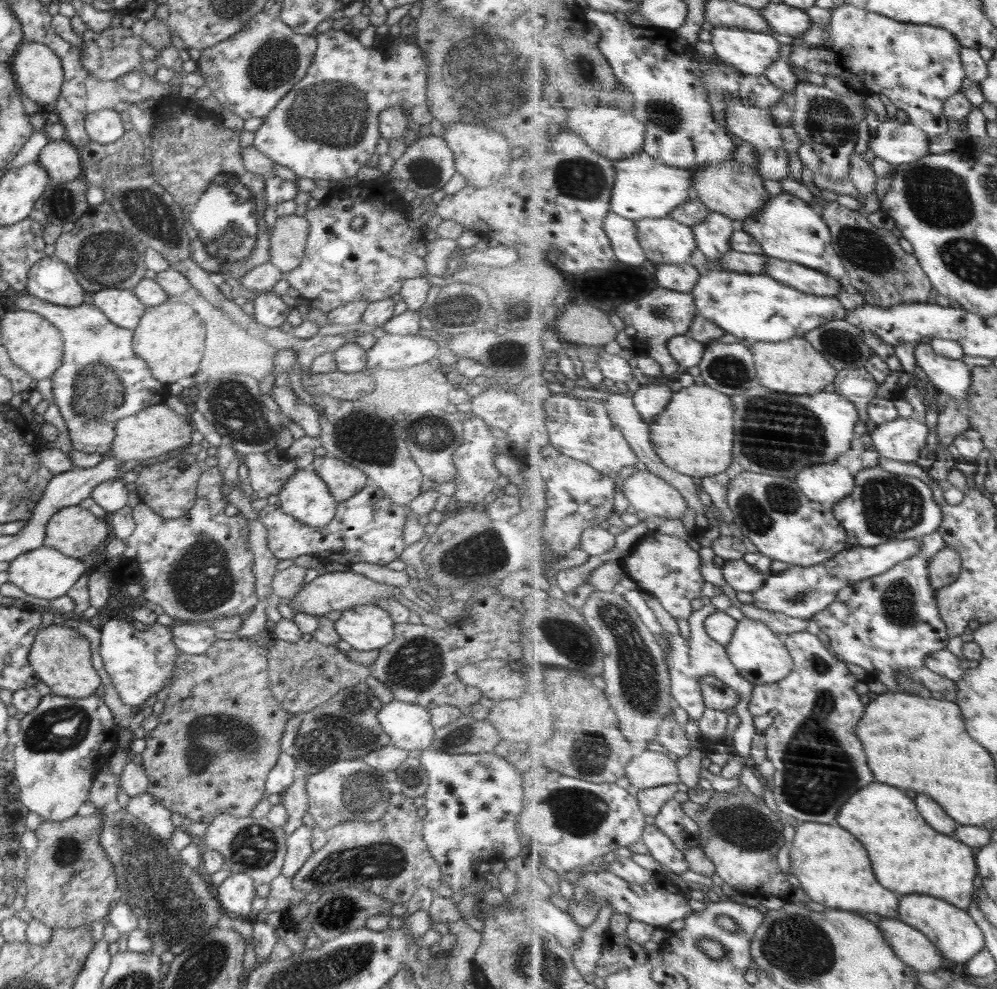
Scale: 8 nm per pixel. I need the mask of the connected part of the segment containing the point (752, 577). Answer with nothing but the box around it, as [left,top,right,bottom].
[722,559,770,593]

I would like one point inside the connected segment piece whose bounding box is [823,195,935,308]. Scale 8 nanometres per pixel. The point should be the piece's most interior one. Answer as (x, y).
(879, 268)

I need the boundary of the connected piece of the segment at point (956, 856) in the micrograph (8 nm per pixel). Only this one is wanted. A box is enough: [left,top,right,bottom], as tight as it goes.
[836,784,979,910]

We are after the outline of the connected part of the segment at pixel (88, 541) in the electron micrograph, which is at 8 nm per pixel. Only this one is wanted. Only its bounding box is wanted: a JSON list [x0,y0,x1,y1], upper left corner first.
[44,504,112,559]

